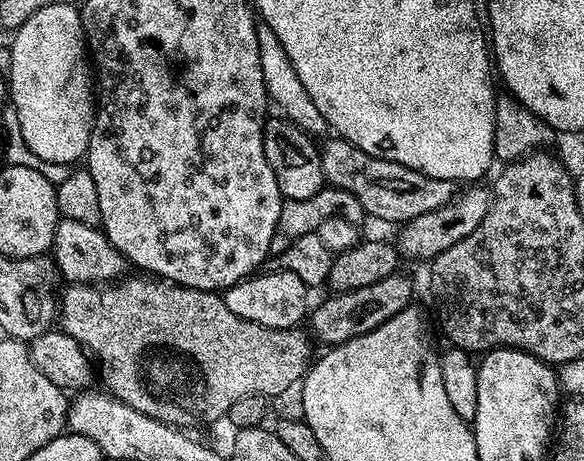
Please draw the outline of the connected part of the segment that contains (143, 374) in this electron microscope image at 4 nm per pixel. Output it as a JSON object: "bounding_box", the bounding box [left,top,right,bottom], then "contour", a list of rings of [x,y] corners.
{"bounding_box":[58,275,313,427],"contour":[[[136,275],[140,277],[125,276],[115,283],[108,283],[103,288],[97,287],[92,283],[72,283],[67,286],[68,290],[58,297],[58,325],[59,328],[68,336],[72,336],[78,344],[87,351],[98,362],[98,373],[104,376],[107,392],[116,397],[122,403],[134,407],[142,415],[146,415],[155,421],[161,421],[167,425],[177,427],[192,427],[188,425],[204,425],[207,421],[216,421],[223,418],[238,403],[238,399],[246,399],[246,395],[258,395],[265,399],[274,399],[290,383],[301,380],[304,374],[310,368],[310,362],[313,360],[312,353],[313,342],[310,340],[307,332],[299,333],[299,328],[290,329],[271,329],[262,327],[253,321],[238,319],[230,307],[226,307],[223,296],[219,292],[211,289],[191,289],[185,285],[173,285],[171,281],[157,279],[152,275]]]}

